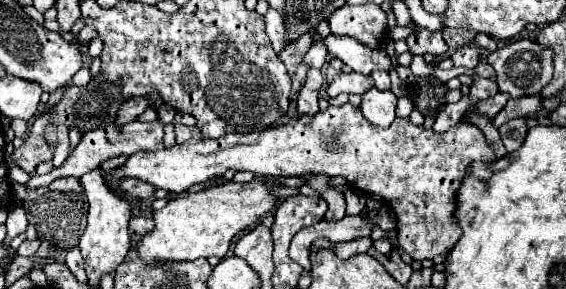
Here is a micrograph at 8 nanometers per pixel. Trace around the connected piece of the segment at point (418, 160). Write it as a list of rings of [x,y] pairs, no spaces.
[[[351,103],[343,107],[329,107],[325,111],[317,111],[317,115],[301,115],[291,123],[283,123],[277,127],[267,127],[253,131],[249,135],[229,133],[221,139],[191,139],[183,145],[173,145],[171,149],[161,151],[139,151],[127,159],[121,169],[115,169],[113,175],[137,177],[141,181],[153,183],[159,189],[169,193],[183,193],[195,183],[203,183],[207,179],[223,177],[229,169],[233,171],[249,171],[257,177],[311,177],[311,175],[327,175],[327,177],[345,177],[353,189],[363,193],[379,195],[389,203],[389,207],[397,215],[397,237],[399,247],[409,253],[413,259],[433,259],[437,255],[449,253],[451,247],[461,239],[461,227],[457,219],[453,219],[457,209],[457,191],[467,175],[467,169],[473,161],[493,163],[497,157],[493,149],[487,145],[483,131],[467,121],[459,121],[445,133],[435,133],[433,129],[423,129],[421,125],[413,125],[409,119],[395,119],[391,127],[383,129],[371,125],[359,107]]]

